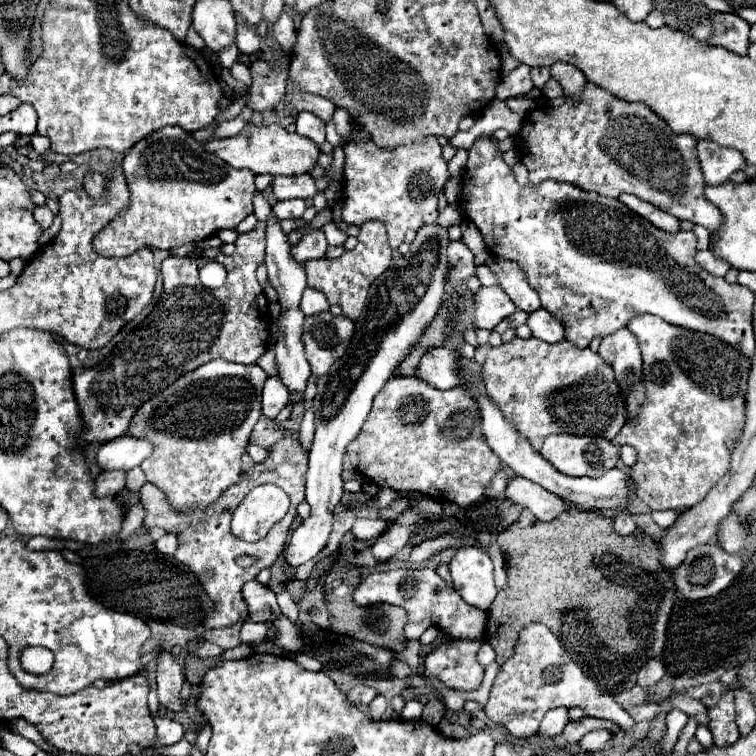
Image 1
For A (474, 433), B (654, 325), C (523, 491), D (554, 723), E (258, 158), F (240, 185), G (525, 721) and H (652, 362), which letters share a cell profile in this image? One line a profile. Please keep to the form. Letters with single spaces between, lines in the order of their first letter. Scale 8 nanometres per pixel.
A
B H
C
D
E
F
G

